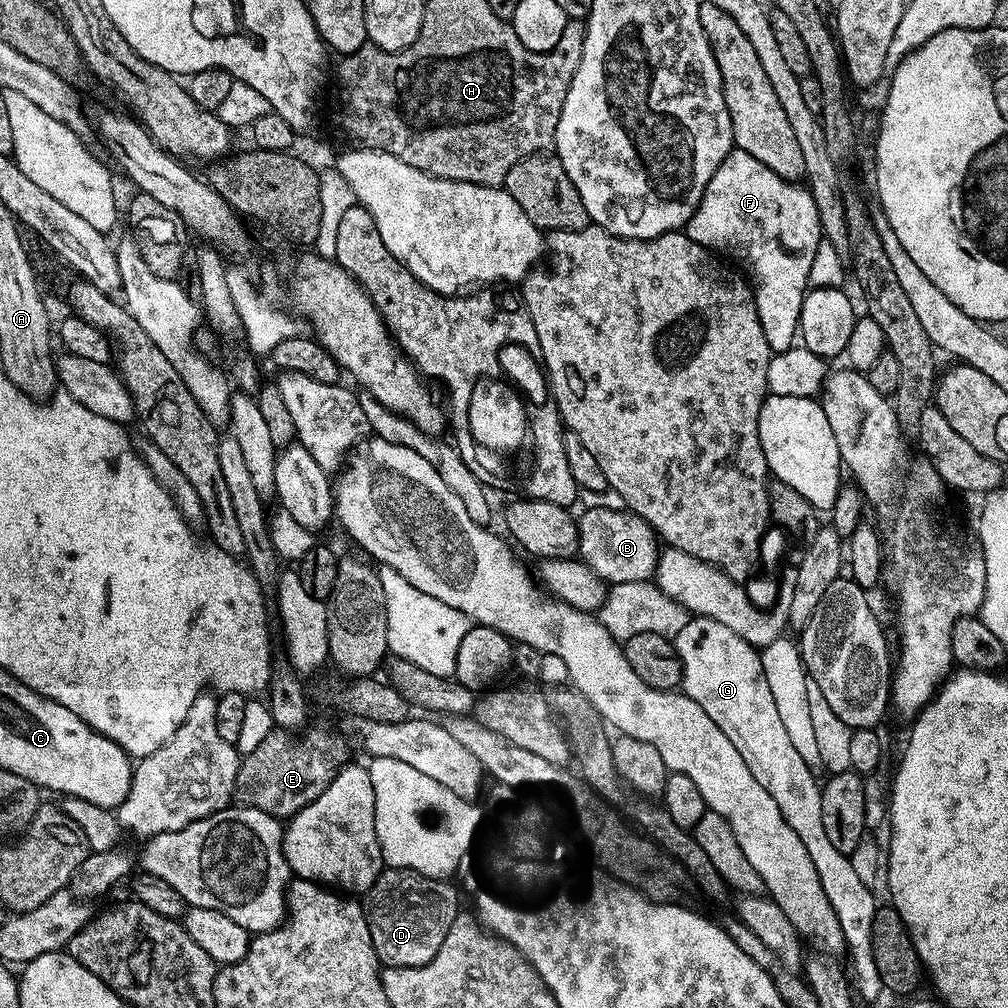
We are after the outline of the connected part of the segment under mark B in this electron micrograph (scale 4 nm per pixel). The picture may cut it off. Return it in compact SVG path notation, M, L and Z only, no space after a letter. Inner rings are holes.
M588 508L578 516L576 530L579 559L609 585L648 580L655 573L658 537L651 526L632 512L619 508Z

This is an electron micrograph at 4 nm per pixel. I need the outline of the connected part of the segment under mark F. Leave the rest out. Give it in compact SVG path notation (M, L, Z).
M733 147L722 166L714 170L714 178L710 178L694 214L688 220L686 231L691 240L709 252L741 264L739 267L746 273L756 297L762 334L766 334L766 342L773 353L793 347L798 340L800 307L810 288L810 266L814 263L814 253L818 251L822 239L818 208L809 189L803 183L783 180L774 174L774 170L770 170L770 166L762 166L754 154L746 154L742 149Z

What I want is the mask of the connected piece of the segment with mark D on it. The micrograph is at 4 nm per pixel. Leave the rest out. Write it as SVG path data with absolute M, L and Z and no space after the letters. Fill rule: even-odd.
M385 867L380 877L374 882L374 886L368 888L362 903L372 945L376 951L376 959L381 965L390 968L413 968L430 962L430 958L438 954L438 946L442 946L446 938L446 930L450 930L450 926L458 915L456 892L448 885L448 882L423 876L408 868Z

